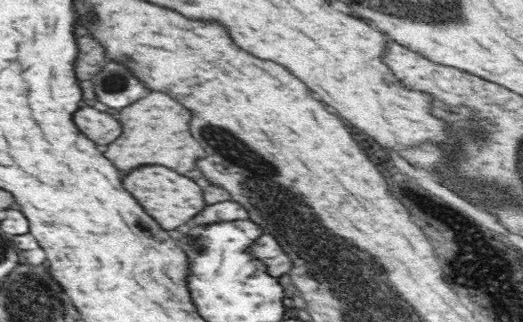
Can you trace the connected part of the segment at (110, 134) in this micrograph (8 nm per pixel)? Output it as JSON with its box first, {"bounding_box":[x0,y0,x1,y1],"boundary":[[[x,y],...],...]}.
{"bounding_box":[73,107,121,145],"boundary":[[[83,107],[73,115],[75,125],[97,145],[109,145],[121,135],[121,123],[109,113],[101,113],[93,107]]]}

